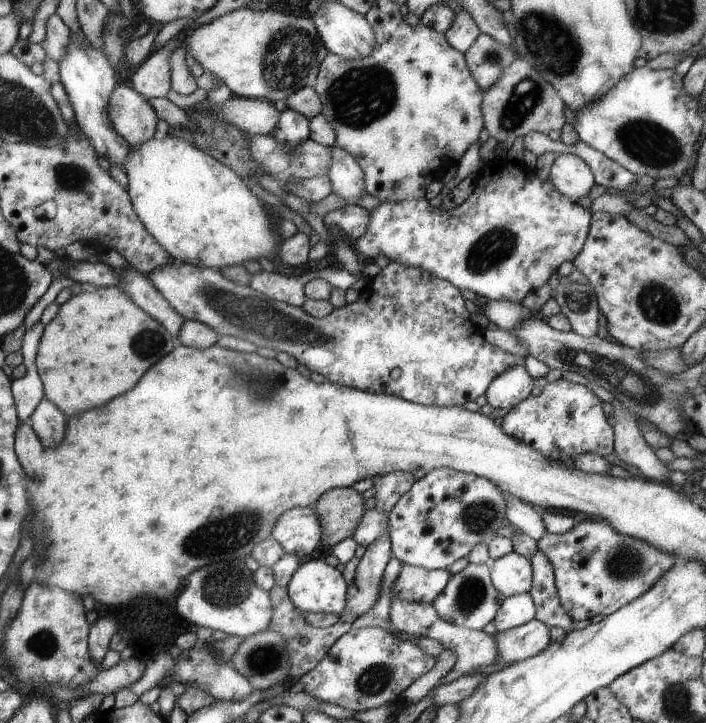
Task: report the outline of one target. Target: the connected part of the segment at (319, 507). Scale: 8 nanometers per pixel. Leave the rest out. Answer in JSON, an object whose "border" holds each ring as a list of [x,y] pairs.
{"border":[[[337,487],[327,491],[310,506],[320,520],[321,549],[331,550],[342,540],[354,537],[357,525],[365,515],[366,497],[352,487]]]}

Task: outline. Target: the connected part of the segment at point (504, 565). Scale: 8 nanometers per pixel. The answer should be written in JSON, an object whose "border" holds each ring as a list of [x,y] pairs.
{"border":[[[515,551],[492,561],[493,584],[506,597],[528,593],[533,586],[533,567],[531,561]]]}

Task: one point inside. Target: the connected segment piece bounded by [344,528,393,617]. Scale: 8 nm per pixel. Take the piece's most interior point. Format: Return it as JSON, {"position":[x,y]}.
{"position":[364,593]}

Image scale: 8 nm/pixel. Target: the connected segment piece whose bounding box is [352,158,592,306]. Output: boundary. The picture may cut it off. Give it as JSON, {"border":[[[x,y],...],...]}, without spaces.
{"border":[[[494,158],[492,161],[486,162],[485,168],[477,175],[475,186],[474,192],[460,206],[456,206],[453,210],[443,210],[441,207],[432,208],[429,200],[426,198],[381,202],[372,212],[369,212],[369,227],[365,235],[352,242],[353,248],[369,262],[374,263],[376,257],[385,256],[391,262],[430,272],[430,275],[436,279],[445,279],[458,289],[475,292],[477,295],[488,298],[490,302],[510,300],[514,306],[520,305],[528,292],[543,286],[548,281],[548,278],[552,276],[552,272],[564,260],[573,262],[574,258],[581,252],[581,249],[585,247],[589,229],[592,227],[592,213],[589,210],[584,210],[582,206],[573,202],[568,196],[563,196],[558,192],[549,182],[549,178],[543,182],[536,174],[535,169],[528,168],[523,162],[513,163],[508,159],[500,160],[499,158]]]}

